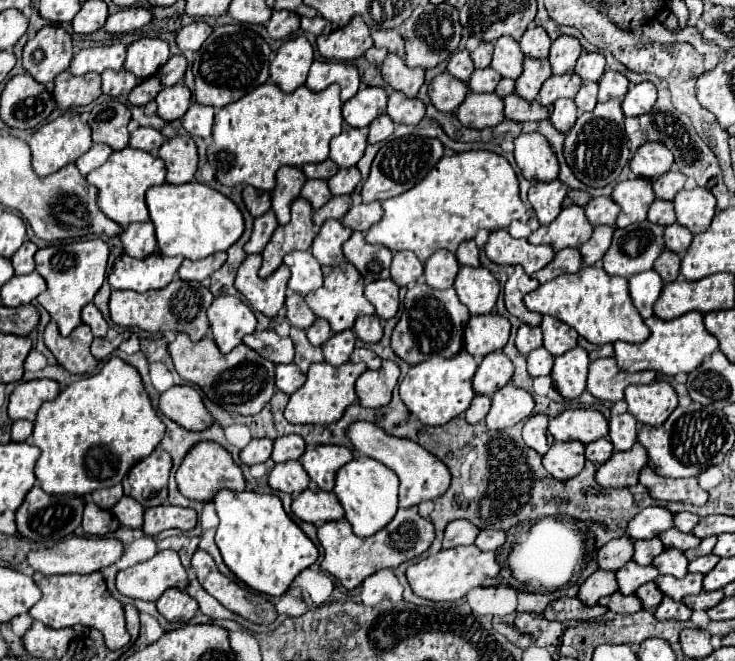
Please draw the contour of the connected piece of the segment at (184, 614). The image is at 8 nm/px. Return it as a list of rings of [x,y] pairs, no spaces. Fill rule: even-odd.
[[[166,589],[160,599],[156,601],[160,615],[166,621],[190,621],[196,611],[198,611],[198,603],[186,593],[186,589]]]

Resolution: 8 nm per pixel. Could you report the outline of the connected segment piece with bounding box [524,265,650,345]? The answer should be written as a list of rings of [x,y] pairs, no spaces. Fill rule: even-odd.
[[[582,267],[578,273],[560,275],[536,291],[524,297],[524,303],[530,311],[556,317],[568,323],[572,329],[578,331],[580,337],[588,339],[590,343],[604,345],[614,341],[626,343],[642,343],[650,335],[650,329],[644,325],[644,319],[634,311],[632,299],[628,295],[628,279],[606,275],[602,267]]]

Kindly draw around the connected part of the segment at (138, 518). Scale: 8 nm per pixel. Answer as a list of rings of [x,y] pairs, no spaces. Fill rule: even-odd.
[[[122,497],[114,509],[112,509],[114,517],[120,521],[120,525],[126,525],[126,527],[140,527],[142,525],[142,515],[144,515],[144,507],[136,503],[136,499],[130,499],[130,497]]]

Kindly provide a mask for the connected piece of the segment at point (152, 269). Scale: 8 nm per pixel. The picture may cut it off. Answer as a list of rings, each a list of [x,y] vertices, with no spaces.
[[[156,252],[144,259],[134,259],[122,253],[120,257],[116,257],[112,265],[108,283],[112,289],[132,289],[132,291],[162,289],[174,279],[182,261],[184,261],[182,255],[168,257]]]

